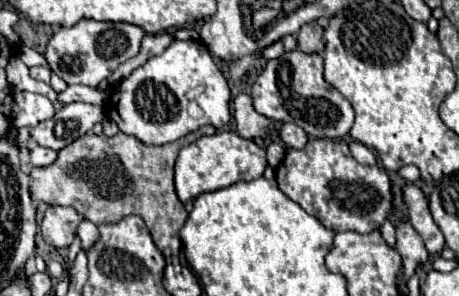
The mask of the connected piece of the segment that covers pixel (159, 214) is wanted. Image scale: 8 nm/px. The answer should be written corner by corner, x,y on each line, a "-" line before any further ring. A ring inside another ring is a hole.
201,127
187,133
195,135
193,139
181,137
167,145
145,145
125,133
117,133
115,137
87,133
61,149
51,165
31,169
31,199
45,205
73,207
79,215
95,225
117,223
127,215
139,215
147,223
155,245
167,259
171,259
175,247
173,243
187,221
187,211
173,187
173,165
181,147
195,141
197,135
213,133
215,127
-
123,171
131,183
129,189
123,189

